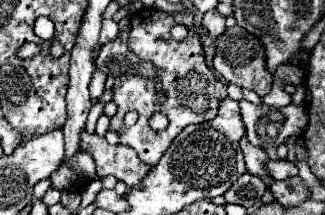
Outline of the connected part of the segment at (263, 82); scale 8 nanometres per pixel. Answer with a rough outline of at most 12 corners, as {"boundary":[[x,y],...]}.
{"boundary":[[239,25],[217,37],[213,67],[259,97],[271,91],[261,41]]}

